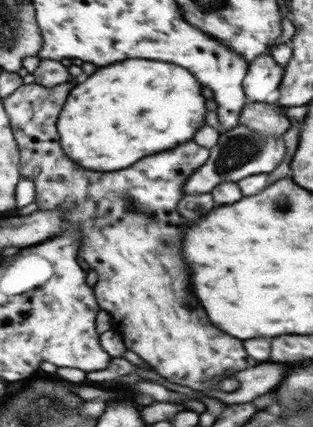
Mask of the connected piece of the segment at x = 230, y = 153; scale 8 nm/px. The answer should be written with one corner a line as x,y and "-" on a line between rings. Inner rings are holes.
239,124
219,135
217,144
210,149
209,158
187,179
185,190
189,196
205,194
225,181
237,183
247,176
267,175
281,164
285,154
287,148
283,136
263,138
263,135
255,134
255,131
251,131
247,125

